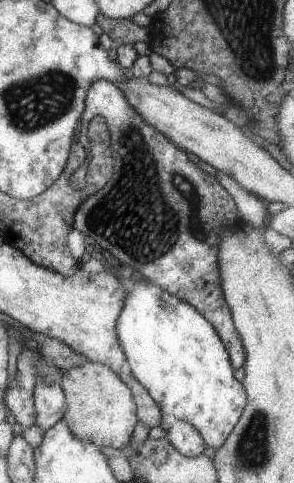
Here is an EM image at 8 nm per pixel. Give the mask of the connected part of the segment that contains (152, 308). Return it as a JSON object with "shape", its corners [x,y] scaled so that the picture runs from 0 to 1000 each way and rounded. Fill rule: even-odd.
{"shape":[[[476,576],[449,584],[449,605],[405,652],[401,700],[442,747],[463,787],[486,795],[558,857],[646,874],[690,901],[714,936],[745,930],[782,907],[844,834],[840,805],[796,783],[786,735],[728,673],[629,621],[612,621],[544,590]]]}

